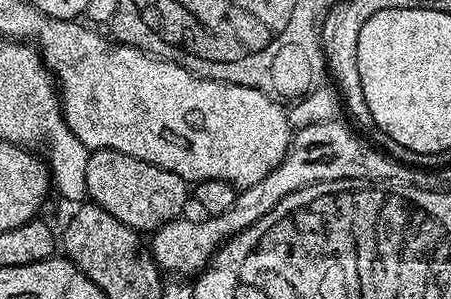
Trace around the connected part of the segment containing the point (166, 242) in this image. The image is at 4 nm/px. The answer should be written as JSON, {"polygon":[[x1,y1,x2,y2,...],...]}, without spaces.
{"polygon":[[333,121,299,128,292,136,284,160,273,171,266,173,262,181,243,188,237,194,234,205,226,209,226,213,199,217,200,219,188,219,189,217,172,219,157,231,151,232,150,250,157,267,161,272,168,274,169,271,172,274,169,276,172,277,195,276,207,267,208,260,216,254,226,237,234,236,245,227,254,225,254,221,270,213,270,209,274,209,274,205,278,205,282,197,290,197,290,193,315,183,335,179,368,179,372,183,391,181,415,188,429,186,430,180,426,172,411,171,410,168,395,163,390,156,383,155,378,148,371,147,364,139,359,139,364,137,357,134,351,126,348,127,343,127,340,121]]}

